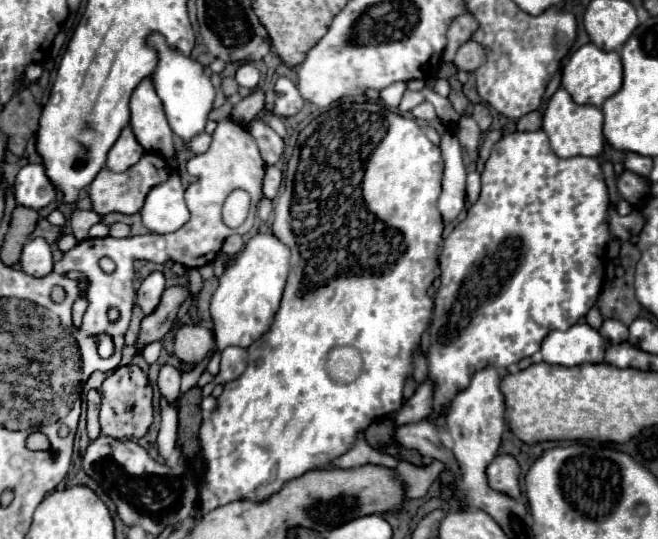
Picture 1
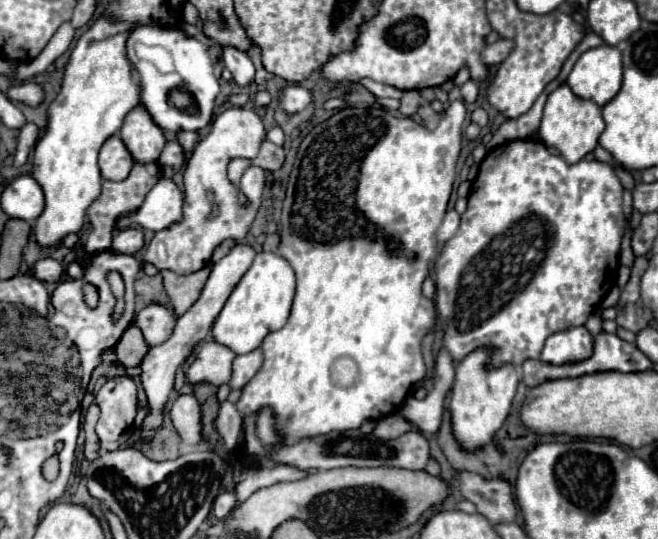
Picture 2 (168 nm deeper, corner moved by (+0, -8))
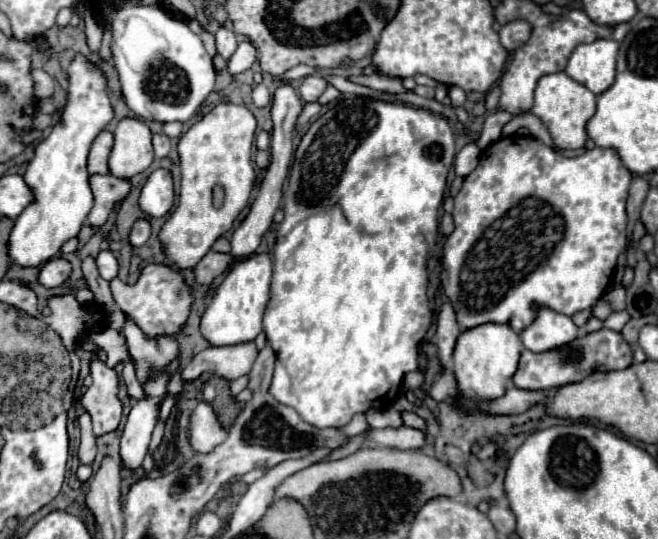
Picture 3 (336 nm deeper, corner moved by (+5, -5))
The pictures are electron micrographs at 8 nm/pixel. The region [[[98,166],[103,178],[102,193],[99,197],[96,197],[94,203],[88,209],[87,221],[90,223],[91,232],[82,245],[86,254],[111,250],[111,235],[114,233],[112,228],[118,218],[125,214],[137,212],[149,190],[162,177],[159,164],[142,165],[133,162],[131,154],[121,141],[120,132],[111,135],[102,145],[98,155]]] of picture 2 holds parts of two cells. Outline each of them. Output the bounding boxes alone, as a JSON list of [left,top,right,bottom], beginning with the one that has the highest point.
[[98,132,133,181],[82,163,162,254]]

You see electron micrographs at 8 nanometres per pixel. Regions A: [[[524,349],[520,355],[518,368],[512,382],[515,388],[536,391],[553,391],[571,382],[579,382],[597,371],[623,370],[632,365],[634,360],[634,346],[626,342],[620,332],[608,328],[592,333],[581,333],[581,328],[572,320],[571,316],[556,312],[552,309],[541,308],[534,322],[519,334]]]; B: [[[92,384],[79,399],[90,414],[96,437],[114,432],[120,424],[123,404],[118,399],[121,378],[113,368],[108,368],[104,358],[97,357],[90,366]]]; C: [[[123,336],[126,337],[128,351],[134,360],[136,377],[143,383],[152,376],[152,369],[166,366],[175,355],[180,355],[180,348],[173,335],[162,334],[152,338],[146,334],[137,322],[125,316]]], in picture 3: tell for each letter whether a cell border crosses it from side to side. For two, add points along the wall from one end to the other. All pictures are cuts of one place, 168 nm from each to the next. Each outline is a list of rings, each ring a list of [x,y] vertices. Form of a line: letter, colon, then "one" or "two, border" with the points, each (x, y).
A: two, border (581, 333), (570, 342), (566, 342), (553, 349), (535, 352), (524, 348)
B: one
C: one

